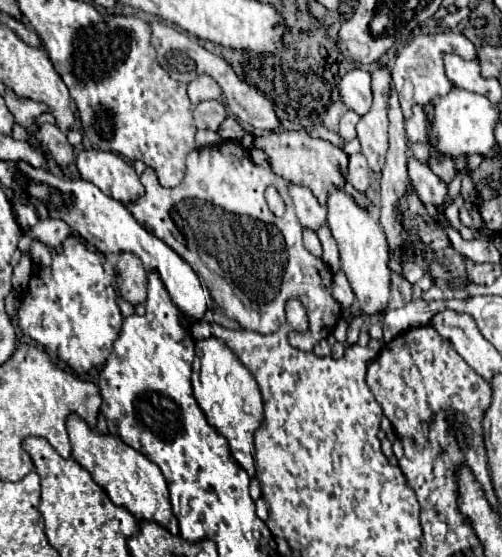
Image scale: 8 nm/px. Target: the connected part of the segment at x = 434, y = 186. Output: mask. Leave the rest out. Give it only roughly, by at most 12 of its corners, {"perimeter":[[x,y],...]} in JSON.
{"perimeter":[[410,159],[410,187],[422,203],[446,203],[448,185],[426,163]]}

